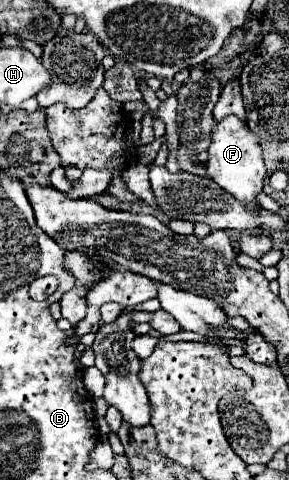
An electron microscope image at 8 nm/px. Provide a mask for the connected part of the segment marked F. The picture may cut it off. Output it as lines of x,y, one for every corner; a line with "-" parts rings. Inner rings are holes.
234,115
220,121
212,129
212,141
208,147
208,155
210,155
208,157
210,179
222,189
226,189
226,193
230,193
236,201
242,201
242,205
246,205
250,213
254,213
254,209
260,209
258,193
262,193
262,181
266,175
266,167
264,167
262,151
258,147
258,137
250,133
248,125

